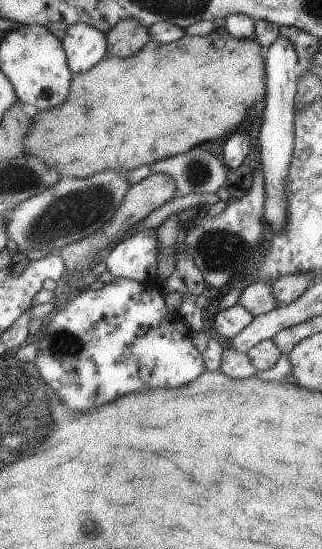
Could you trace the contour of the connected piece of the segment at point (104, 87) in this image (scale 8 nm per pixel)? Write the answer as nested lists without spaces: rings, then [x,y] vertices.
[[[214,30],[205,36],[186,34],[178,41],[169,44],[159,44],[151,39],[140,51],[127,58],[118,56],[104,57],[90,70],[81,74],[73,74],[69,97],[64,102],[50,109],[39,111],[32,118],[32,127],[23,139],[23,155],[41,159],[49,168],[56,170],[62,178],[66,176],[71,178],[89,178],[91,175],[104,170],[118,170],[126,173],[136,171],[137,167],[150,166],[158,160],[184,153],[193,147],[199,146],[201,143],[212,143],[219,137],[226,138],[240,128],[246,117],[247,109],[252,104],[256,105],[258,101],[265,97],[267,90],[264,85],[265,59],[260,56],[261,47],[262,45],[254,39],[239,40],[232,37],[228,32],[220,34]]]

